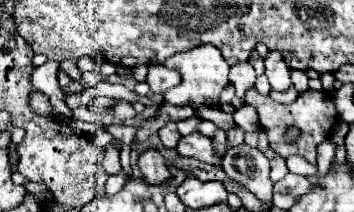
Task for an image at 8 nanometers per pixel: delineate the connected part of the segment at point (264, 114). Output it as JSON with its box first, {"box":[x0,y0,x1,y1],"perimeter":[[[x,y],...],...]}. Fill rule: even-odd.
{"box":[244,88,338,164],"perimeter":[[[254,88],[246,92],[246,98],[244,98],[246,104],[254,106],[258,110],[258,116],[260,116],[260,124],[262,128],[266,130],[268,134],[268,140],[270,140],[271,149],[282,156],[282,158],[288,158],[292,154],[298,154],[302,158],[306,158],[310,164],[316,164],[316,146],[326,140],[330,136],[330,132],[334,130],[336,122],[338,122],[338,112],[336,112],[336,106],[334,106],[334,100],[328,92],[316,92],[316,90],[306,90],[298,96],[296,102],[292,104],[278,104],[274,102],[270,96],[264,96],[264,94],[258,94]],[[290,126],[298,126],[300,128],[300,138],[296,142],[288,142],[288,128]]]}

